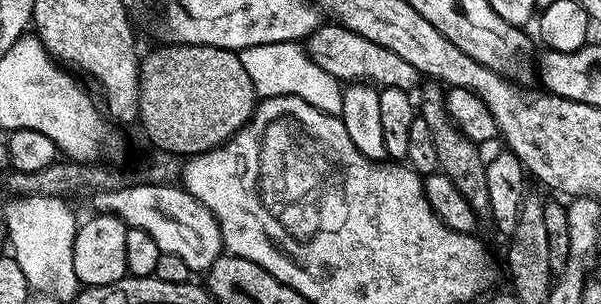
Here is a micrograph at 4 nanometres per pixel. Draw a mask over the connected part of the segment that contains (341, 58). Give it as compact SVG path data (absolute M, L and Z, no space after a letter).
M334 21L324 22L308 36L305 40L305 52L325 73L340 81L366 81L371 85L399 87L410 92L411 86L421 79L419 72L413 69L413 65L409 65L409 61L397 57L397 53L389 53L389 49L381 45L373 45L373 41L365 41L365 37L340 27Z

